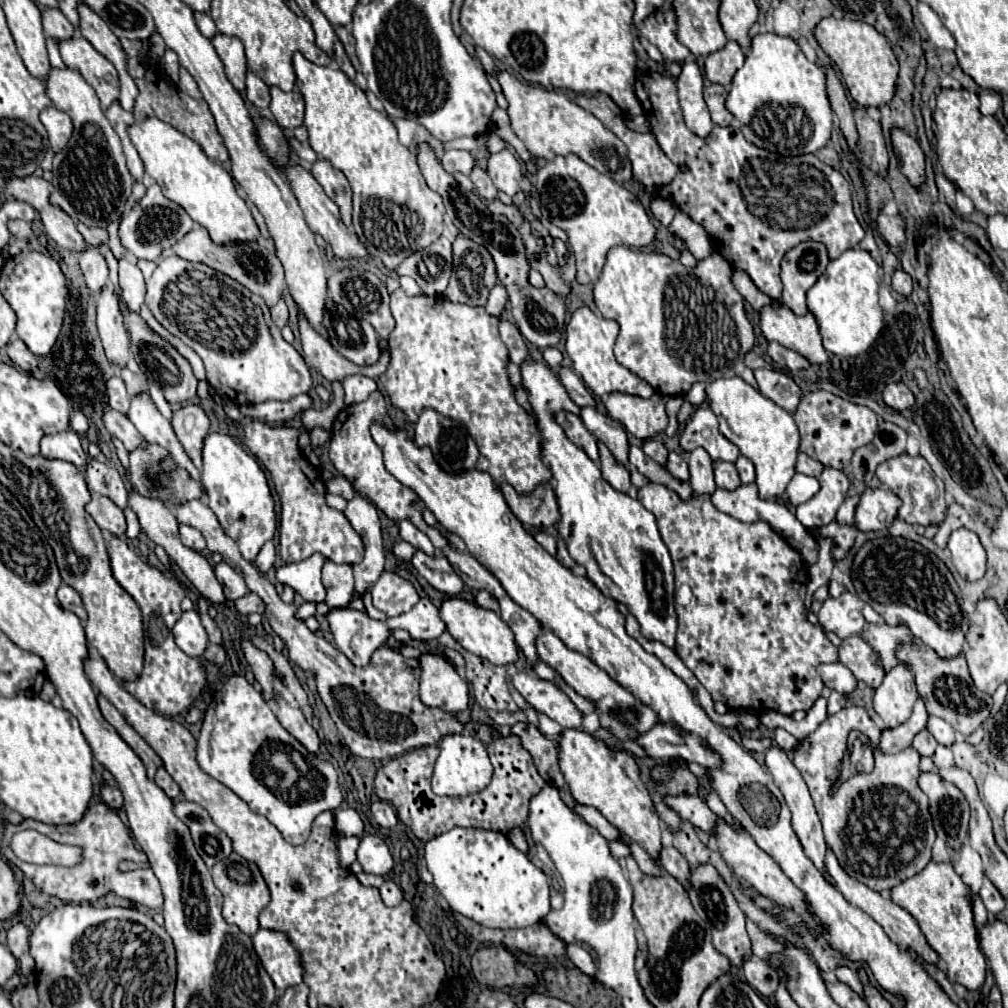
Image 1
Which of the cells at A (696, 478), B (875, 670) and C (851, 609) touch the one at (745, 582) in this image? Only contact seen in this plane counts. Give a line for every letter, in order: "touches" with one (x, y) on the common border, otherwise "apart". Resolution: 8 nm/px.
A: touches (703, 493)
B: touches (838, 653)
C: touches (823, 628)

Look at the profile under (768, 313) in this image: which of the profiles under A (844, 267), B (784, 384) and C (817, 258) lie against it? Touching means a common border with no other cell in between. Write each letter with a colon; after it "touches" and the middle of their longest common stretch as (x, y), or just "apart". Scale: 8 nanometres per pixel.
A: touches (819, 331)
B: apart
C: touches (791, 309)

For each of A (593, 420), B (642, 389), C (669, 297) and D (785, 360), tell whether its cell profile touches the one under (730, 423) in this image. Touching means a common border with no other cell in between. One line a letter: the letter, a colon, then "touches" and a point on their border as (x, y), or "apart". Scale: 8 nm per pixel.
A: apart
B: apart
C: touches (719, 378)
D: apart

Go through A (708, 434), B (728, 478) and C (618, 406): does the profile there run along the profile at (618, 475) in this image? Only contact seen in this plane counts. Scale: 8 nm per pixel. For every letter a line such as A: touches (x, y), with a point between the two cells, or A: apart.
A: apart
B: apart
C: apart

